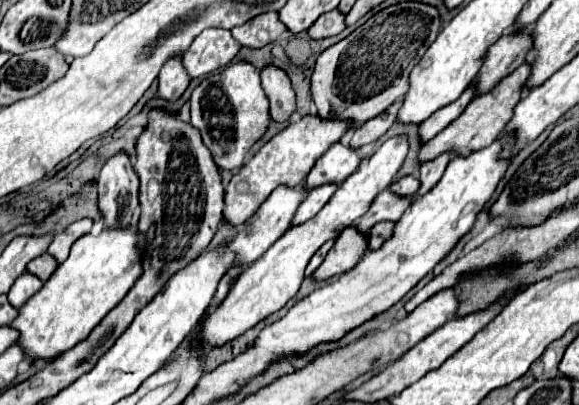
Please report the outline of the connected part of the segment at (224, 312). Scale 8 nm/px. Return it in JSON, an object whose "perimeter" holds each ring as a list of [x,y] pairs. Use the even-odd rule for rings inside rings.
{"perimeter":[[[397,135],[387,139],[373,157],[363,159],[359,169],[351,173],[335,191],[335,195],[329,199],[329,203],[309,221],[291,227],[285,237],[277,239],[273,247],[267,249],[265,255],[261,255],[255,263],[251,263],[241,277],[235,281],[233,289],[229,291],[229,297],[209,311],[209,315],[203,321],[201,327],[201,341],[211,347],[211,345],[221,345],[225,341],[231,341],[233,337],[239,337],[253,325],[257,325],[261,319],[269,317],[271,313],[279,311],[301,287],[305,279],[305,267],[309,259],[315,255],[315,251],[329,239],[337,237],[345,227],[353,225],[359,217],[363,217],[369,211],[369,205],[381,193],[391,185],[399,169],[403,167],[403,161],[409,153],[409,139],[405,135]]]}

